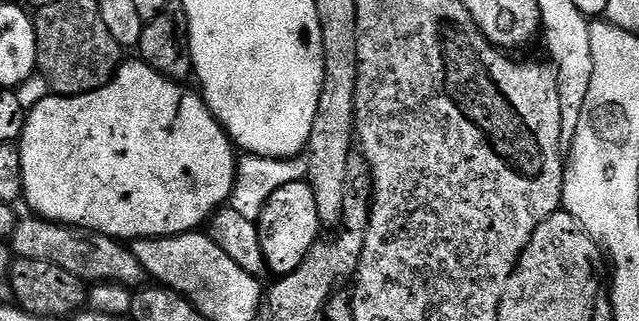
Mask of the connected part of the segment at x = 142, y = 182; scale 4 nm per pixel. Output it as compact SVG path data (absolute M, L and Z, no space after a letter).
M133 57L132 60L121 62L120 68L116 70L116 75L112 78L112 82L107 83L102 89L91 91L85 95L57 95L55 93L45 94L45 99L37 101L33 107L27 112L24 120L24 131L18 140L20 148L20 156L22 157L22 181L24 182L23 202L29 203L33 207L35 214L41 219L49 219L51 223L64 223L67 227L83 227L85 231L97 231L103 235L110 236L111 239L121 241L135 241L137 239L161 239L167 235L184 235L187 231L195 231L203 228L213 214L221 207L225 206L231 200L232 190L234 189L234 181L236 180L236 160L238 158L237 148L234 146L231 139L228 137L227 131L221 127L220 122L212 115L212 111L208 108L207 103L195 90L187 91L184 85L181 85L177 80L167 79L162 73L158 73L149 65L149 63L141 61L139 58Z

